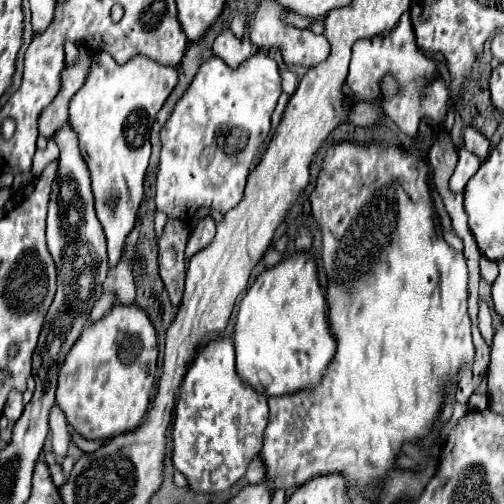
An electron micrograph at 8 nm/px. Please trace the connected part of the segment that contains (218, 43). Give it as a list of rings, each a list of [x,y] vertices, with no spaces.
[[[224,29],[216,41],[214,41],[214,55],[222,57],[228,65],[238,67],[242,61],[246,61],[250,57],[252,51],[252,43],[246,37],[236,37],[230,29]]]

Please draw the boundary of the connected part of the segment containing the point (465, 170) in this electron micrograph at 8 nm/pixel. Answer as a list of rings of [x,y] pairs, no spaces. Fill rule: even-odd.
[[[460,147],[458,157],[460,157],[460,159],[458,159],[456,171],[454,171],[452,179],[450,179],[450,189],[452,189],[454,193],[462,193],[464,187],[466,187],[466,183],[470,181],[470,177],[472,177],[472,175],[478,171],[478,167],[480,167],[480,159],[478,159],[474,153],[466,151],[464,147]]]

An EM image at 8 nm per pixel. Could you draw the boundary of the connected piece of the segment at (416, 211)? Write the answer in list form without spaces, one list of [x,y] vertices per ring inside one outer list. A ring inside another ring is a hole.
[[[350,141],[336,143],[324,157],[322,163],[322,173],[316,181],[316,189],[310,195],[312,203],[312,215],[322,227],[322,263],[328,273],[328,321],[330,329],[338,341],[336,355],[332,363],[328,365],[328,371],[324,379],[306,391],[298,391],[292,395],[282,395],[282,397],[272,397],[268,399],[270,405],[270,417],[268,417],[268,427],[264,431],[264,447],[260,451],[260,457],[266,467],[266,483],[272,489],[284,487],[284,489],[294,489],[306,483],[310,477],[324,475],[324,473],[342,473],[346,481],[354,481],[356,489],[368,487],[372,481],[384,481],[388,473],[394,469],[398,455],[402,453],[404,443],[418,441],[426,437],[434,421],[440,415],[440,409],[446,401],[446,397],[454,391],[462,367],[470,367],[474,361],[474,343],[472,343],[472,321],[466,309],[466,285],[468,285],[468,265],[466,259],[460,251],[452,249],[450,243],[442,237],[438,217],[434,213],[432,197],[430,197],[430,187],[428,187],[428,165],[426,161],[410,149],[398,149],[398,147],[380,147],[378,143],[372,145],[354,145]]]

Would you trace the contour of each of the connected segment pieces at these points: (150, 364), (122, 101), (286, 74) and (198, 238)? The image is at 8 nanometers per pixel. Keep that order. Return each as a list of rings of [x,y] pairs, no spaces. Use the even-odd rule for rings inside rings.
[[[114,305],[100,321],[86,327],[72,351],[66,355],[58,375],[56,403],[66,413],[70,427],[86,439],[110,439],[120,433],[136,429],[150,405],[156,381],[158,339],[150,317],[138,305]]]
[[[98,53],[86,83],[70,101],[70,123],[80,135],[80,149],[92,173],[92,191],[96,199],[96,213],[108,239],[108,265],[114,267],[122,257],[122,245],[136,223],[136,213],[144,195],[144,177],[150,159],[150,129],[156,113],[162,109],[166,97],[178,83],[178,67],[168,67],[136,55],[130,61],[118,65],[110,53]]]
[[[282,69],[280,75],[282,75],[282,89],[284,89],[284,93],[294,93],[296,85],[298,85],[298,77],[292,71],[288,71],[288,69]]]
[[[210,215],[198,219],[196,225],[194,225],[194,229],[192,229],[192,233],[190,233],[190,239],[188,239],[186,259],[190,259],[196,251],[204,249],[212,241],[214,233],[216,233],[216,223],[214,223],[214,219]]]

